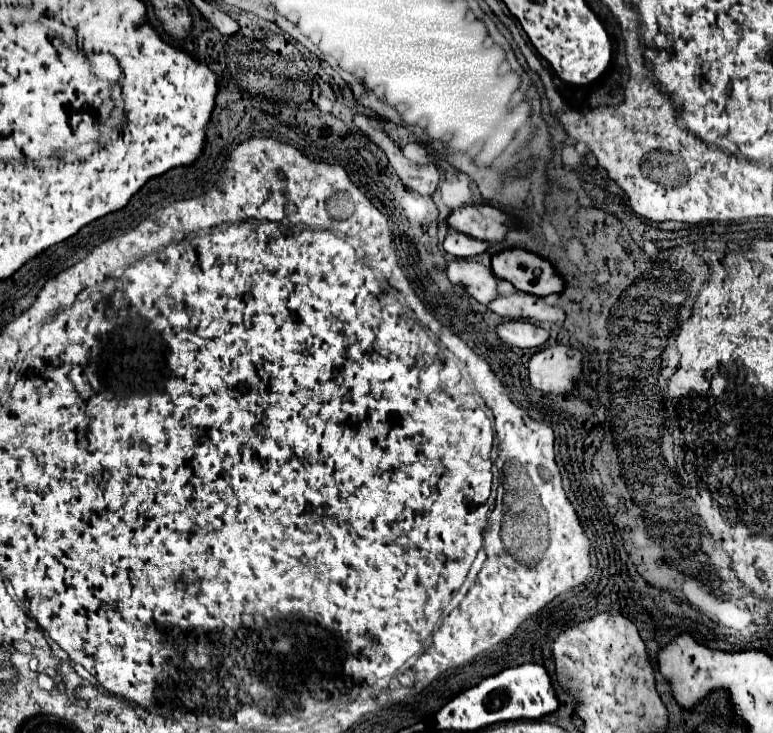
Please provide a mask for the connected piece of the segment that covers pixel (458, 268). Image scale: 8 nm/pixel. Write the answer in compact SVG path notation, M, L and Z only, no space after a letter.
M453 260L447 266L447 276L453 284L461 284L477 302L489 304L497 294L497 276L491 268L475 260Z

